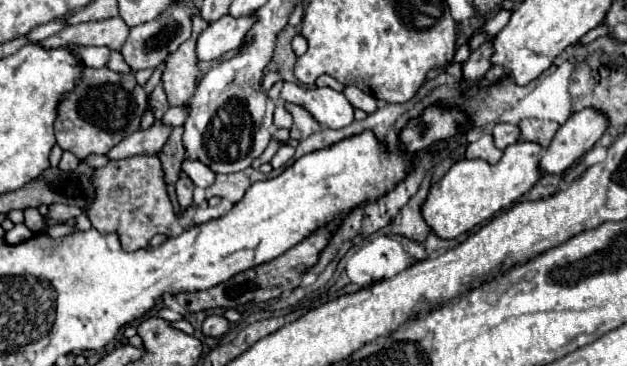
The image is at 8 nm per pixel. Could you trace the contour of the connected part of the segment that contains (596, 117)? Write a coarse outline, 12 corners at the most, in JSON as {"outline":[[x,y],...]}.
{"outline":[[599,109],[573,113],[541,157],[543,173],[563,173],[605,133]]}

